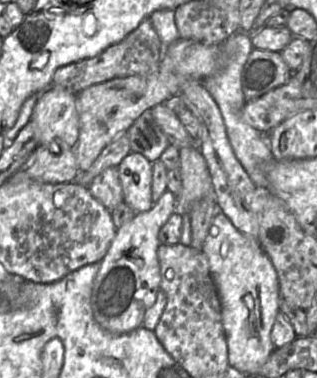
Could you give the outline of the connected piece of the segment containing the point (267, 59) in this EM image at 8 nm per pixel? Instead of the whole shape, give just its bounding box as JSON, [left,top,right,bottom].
[241,48,293,102]

